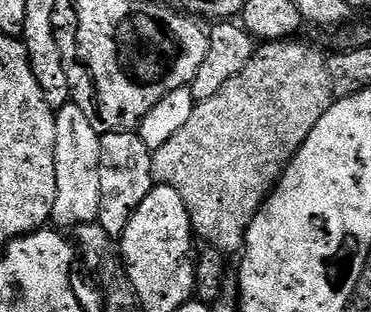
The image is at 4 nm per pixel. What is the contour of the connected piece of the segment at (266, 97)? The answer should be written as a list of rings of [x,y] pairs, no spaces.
[[[300,39],[265,42],[254,51],[251,62],[231,82],[226,82],[212,98],[194,103],[191,118],[168,142],[153,152],[153,175],[158,181],[183,198],[193,222],[194,233],[206,240],[218,253],[240,253],[245,235],[265,199],[285,172],[291,158],[307,142],[307,134],[315,130],[319,118],[327,114],[334,102],[329,61],[326,53],[300,44]]]

